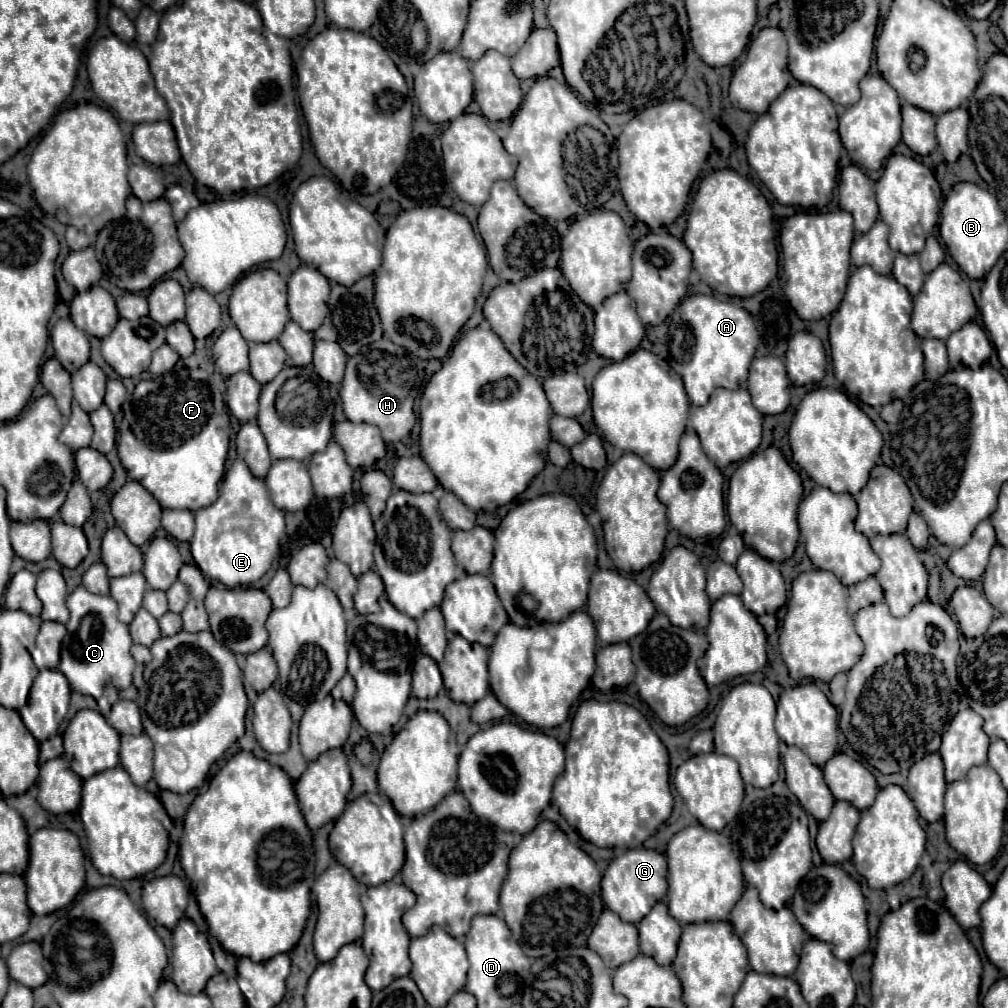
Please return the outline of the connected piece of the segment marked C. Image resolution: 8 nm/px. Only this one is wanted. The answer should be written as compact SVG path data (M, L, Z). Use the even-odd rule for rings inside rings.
M78 586L68 598L66 606L70 610L70 620L66 624L66 640L62 640L60 666L58 670L68 678L70 688L100 698L104 686L112 684L118 690L128 688L132 684L134 658L130 656L132 638L128 626L118 620L118 610L112 596L94 596L86 592L86 588Z

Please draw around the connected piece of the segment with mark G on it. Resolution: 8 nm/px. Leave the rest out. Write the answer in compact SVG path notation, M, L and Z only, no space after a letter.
M634 848L614 858L602 876L604 906L616 912L626 922L638 922L666 894L666 858L656 850Z

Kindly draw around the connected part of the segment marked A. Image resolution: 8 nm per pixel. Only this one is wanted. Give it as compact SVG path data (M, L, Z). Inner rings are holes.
M692 294L684 298L670 316L670 368L682 376L692 406L702 406L714 388L738 390L746 384L748 366L758 344L758 330L752 316L738 304L712 296Z

